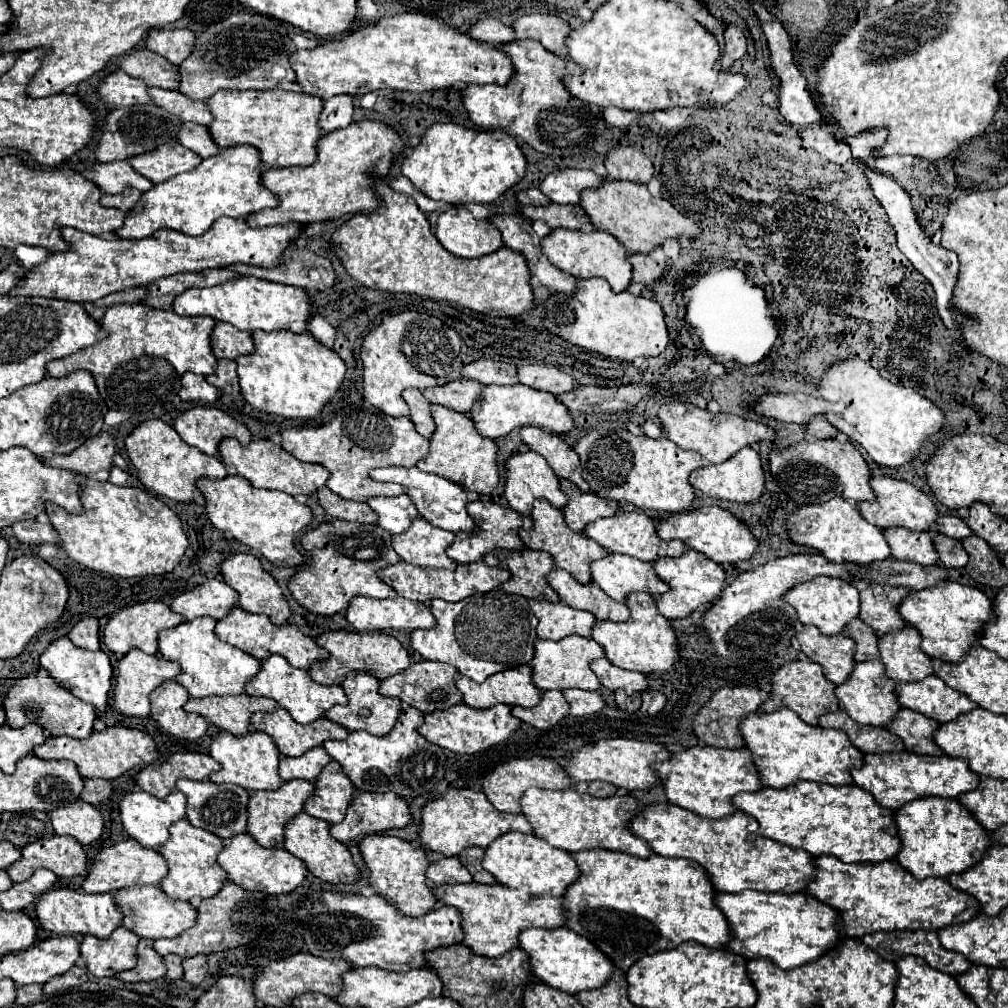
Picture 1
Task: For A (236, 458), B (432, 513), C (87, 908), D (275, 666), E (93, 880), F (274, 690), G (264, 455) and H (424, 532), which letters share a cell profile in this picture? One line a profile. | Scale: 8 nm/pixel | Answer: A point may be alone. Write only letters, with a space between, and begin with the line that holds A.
A G
B
C
D F
E
H

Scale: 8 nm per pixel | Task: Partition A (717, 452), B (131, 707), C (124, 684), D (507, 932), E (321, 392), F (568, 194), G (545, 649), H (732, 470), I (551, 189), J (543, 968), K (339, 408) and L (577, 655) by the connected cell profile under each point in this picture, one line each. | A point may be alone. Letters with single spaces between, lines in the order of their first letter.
A
B C
D
E
F I
G L
H
J
K

